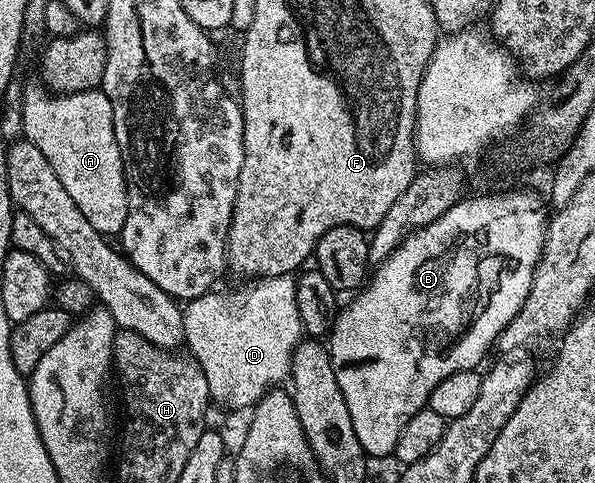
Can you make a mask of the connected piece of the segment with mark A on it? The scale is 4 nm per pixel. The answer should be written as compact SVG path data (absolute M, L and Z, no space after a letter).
M25 84L23 136L46 155L46 163L54 167L62 187L70 199L90 219L90 227L105 235L118 235L126 223L128 184L124 178L124 160L114 135L114 111L100 89L81 93L50 95L43 84Z

